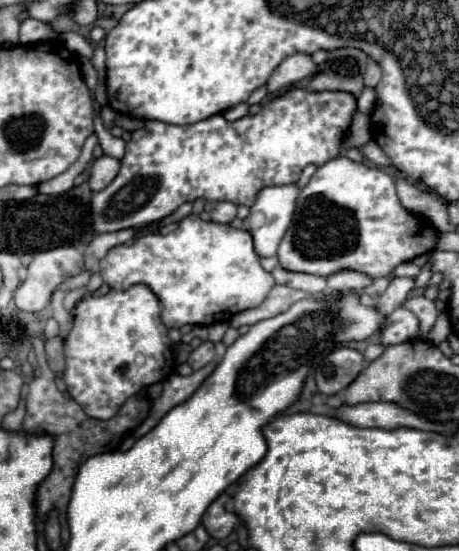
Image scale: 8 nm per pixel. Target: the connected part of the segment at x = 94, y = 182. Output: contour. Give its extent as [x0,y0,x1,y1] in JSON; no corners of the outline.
[89,155,119,191]

